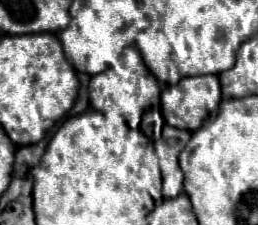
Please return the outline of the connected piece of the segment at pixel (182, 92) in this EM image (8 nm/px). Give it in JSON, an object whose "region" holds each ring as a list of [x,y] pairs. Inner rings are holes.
{"region":[[[217,76],[183,78],[179,84],[167,88],[167,94],[161,92],[161,112],[165,122],[189,132],[199,130],[205,118],[219,108],[219,102],[221,88]]]}

